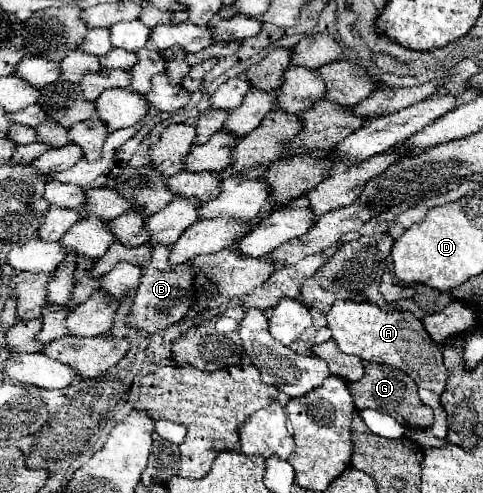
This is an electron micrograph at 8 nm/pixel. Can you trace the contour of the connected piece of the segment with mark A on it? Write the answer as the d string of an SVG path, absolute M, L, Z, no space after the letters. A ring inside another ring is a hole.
M337 300L333 302L327 314L327 326L333 330L333 340L345 354L359 356L365 362L387 364L411 376L417 384L421 402L431 406L435 412L435 422L427 432L431 432L437 438L447 436L447 414L441 406L441 394L445 390L447 370L443 366L441 346L431 340L419 318L415 318L411 312L385 312L371 302L355 304Z

